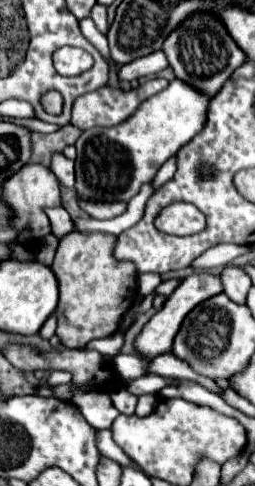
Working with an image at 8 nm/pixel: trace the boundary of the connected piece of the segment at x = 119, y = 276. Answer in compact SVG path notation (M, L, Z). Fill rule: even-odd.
M72 231L60 241L52 271L60 285L56 335L64 347L78 349L92 339L112 335L118 329L122 315L134 305L138 293L138 269L130 261L118 261L114 257L114 247L116 237L108 233L84 235L80 231Z

